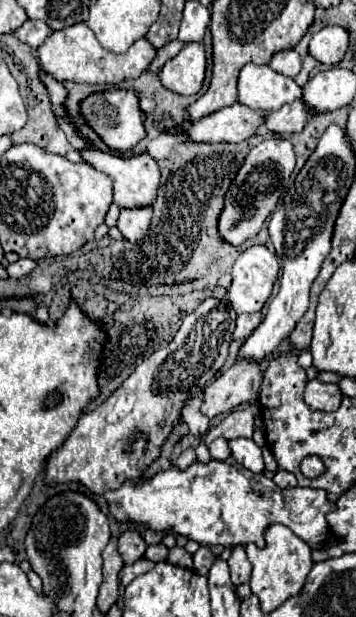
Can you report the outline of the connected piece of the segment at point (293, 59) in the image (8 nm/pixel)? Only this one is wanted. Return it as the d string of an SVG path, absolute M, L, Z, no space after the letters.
M284 50L284 52L278 52L272 56L270 68L288 76L288 78L294 78L302 68L302 60L294 50Z

